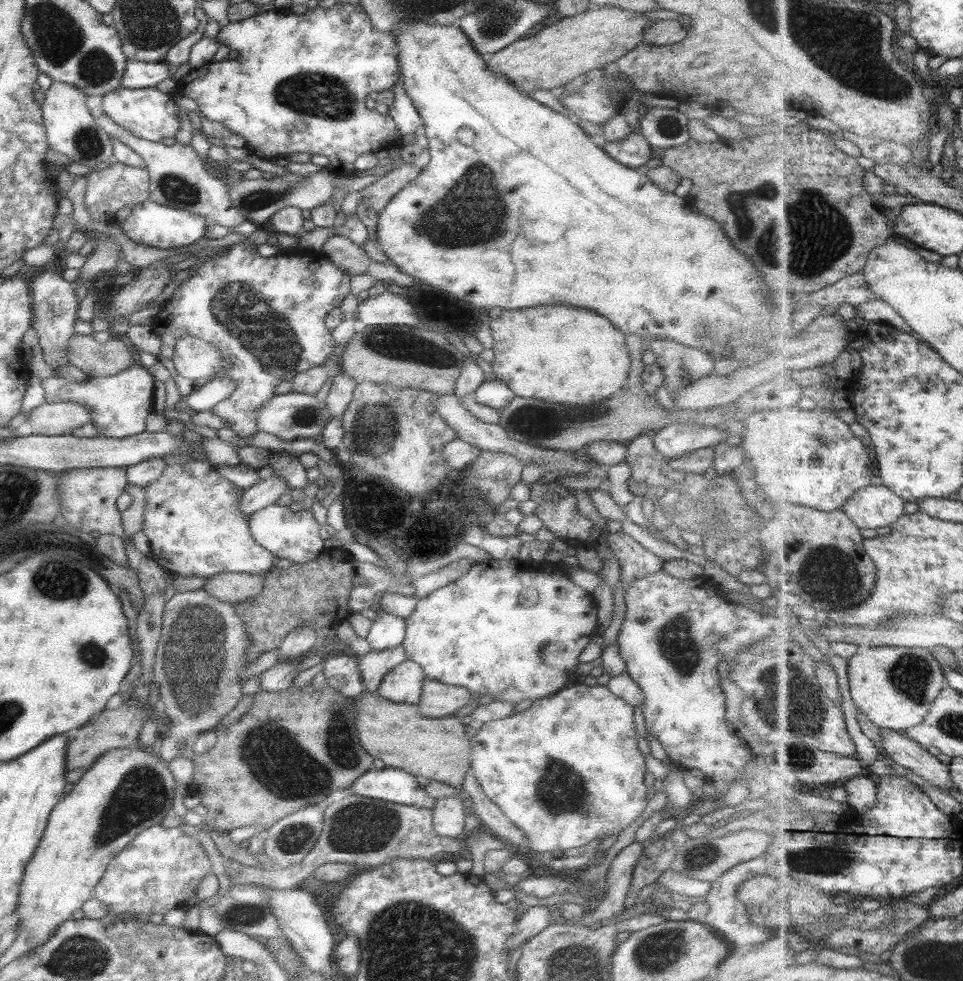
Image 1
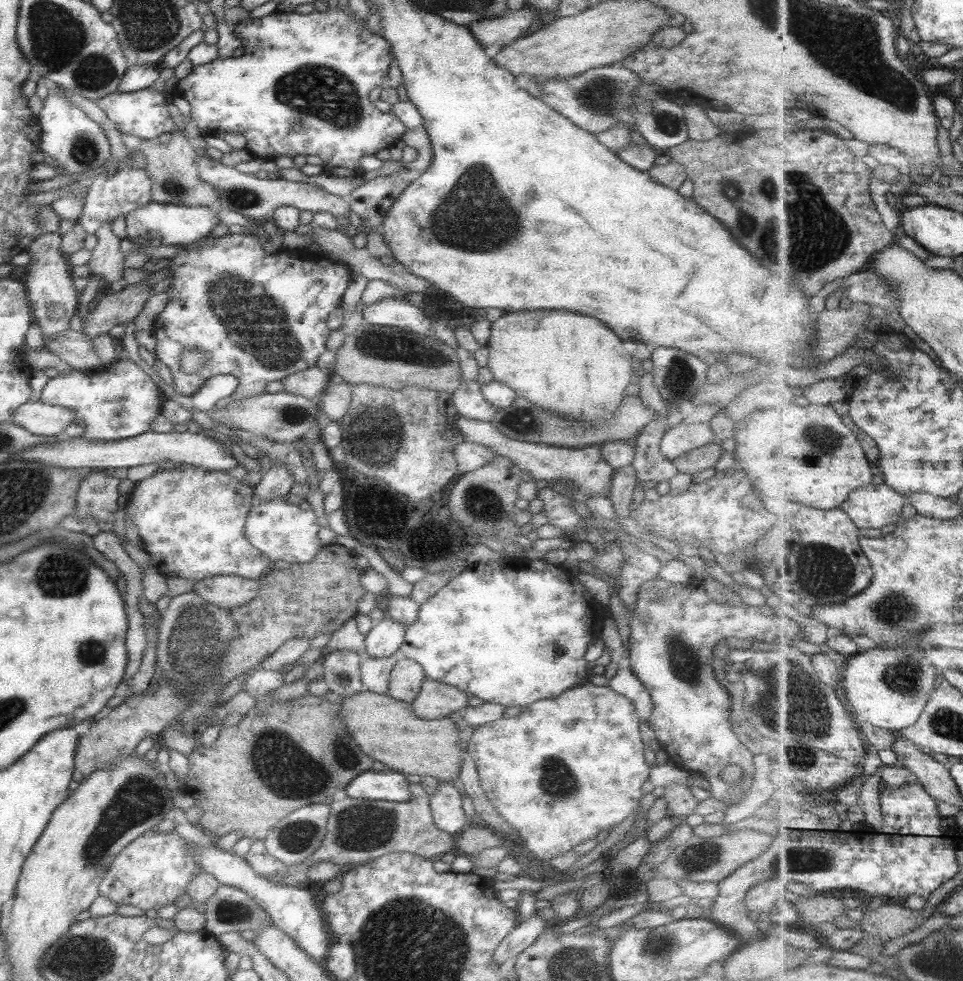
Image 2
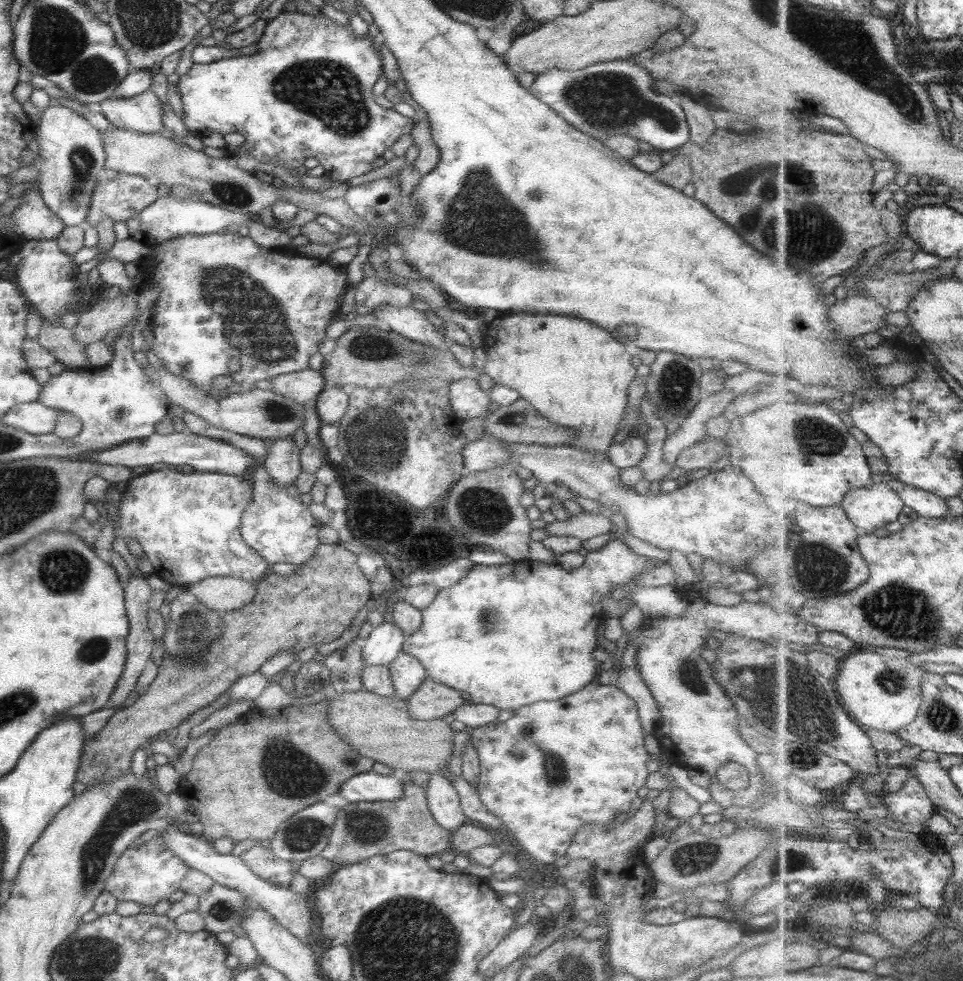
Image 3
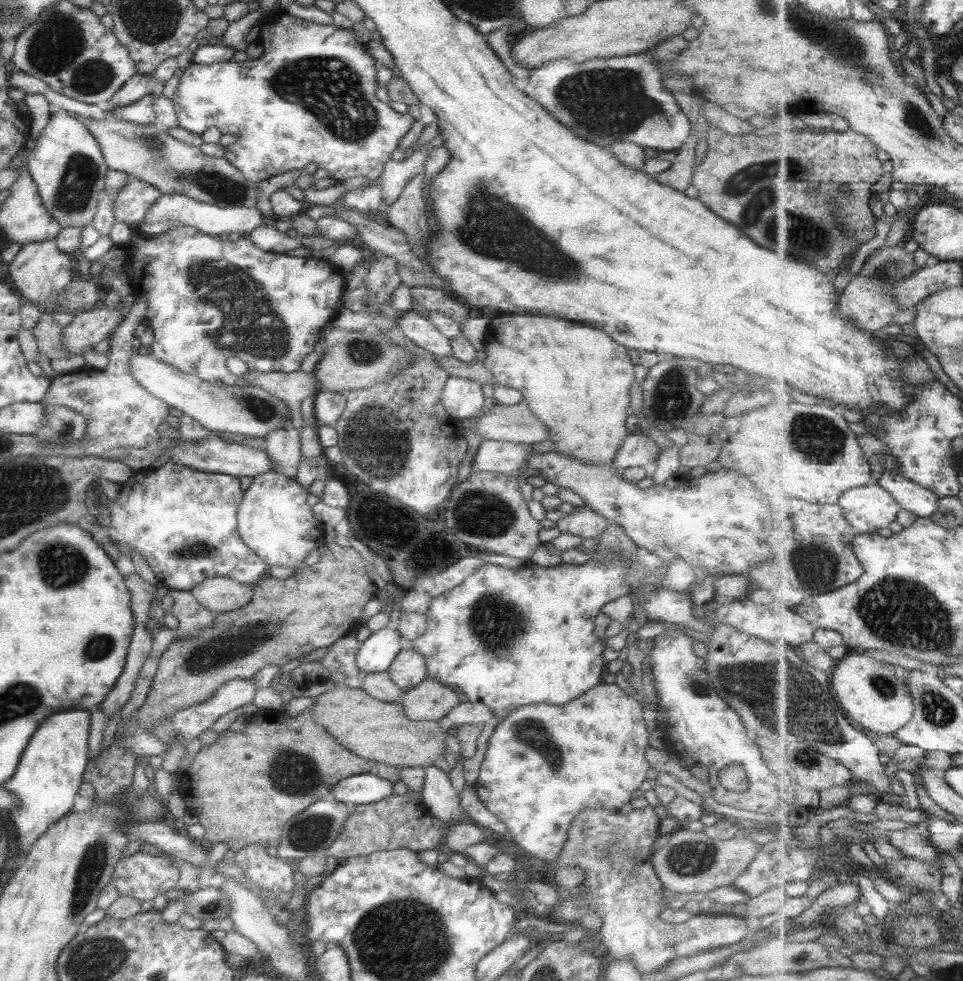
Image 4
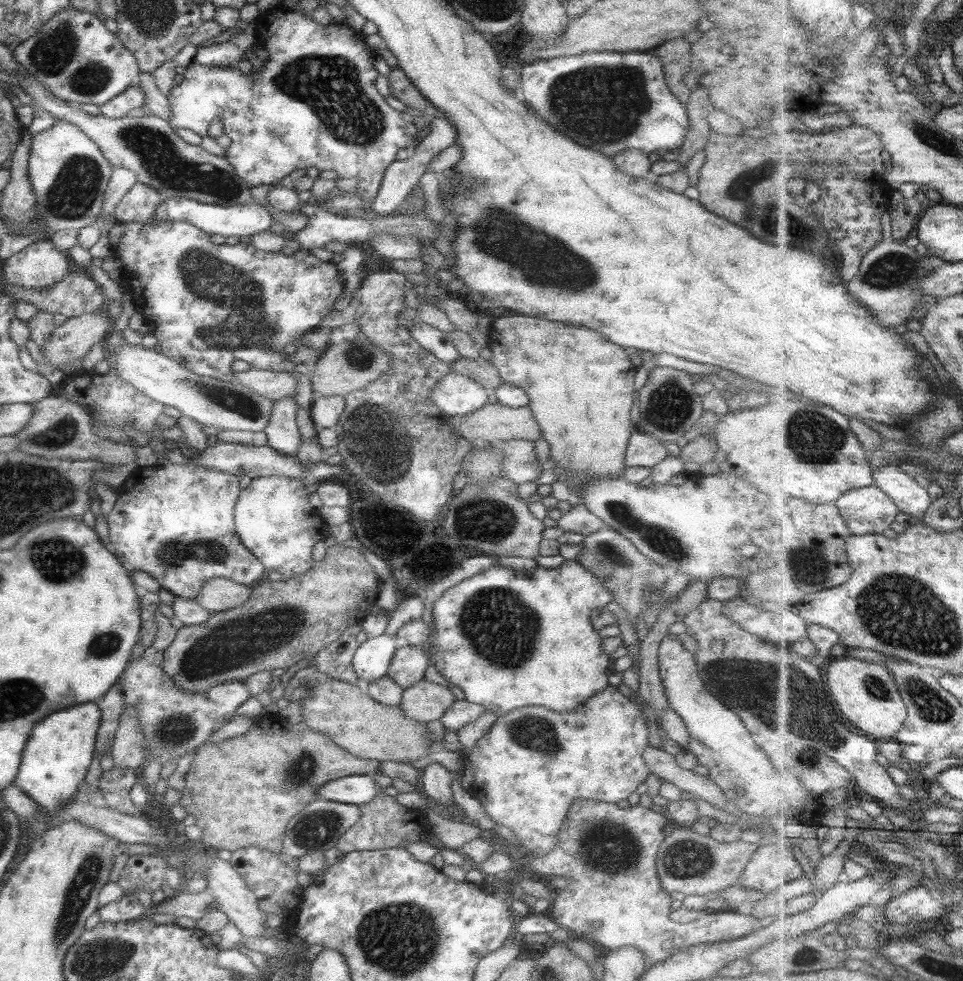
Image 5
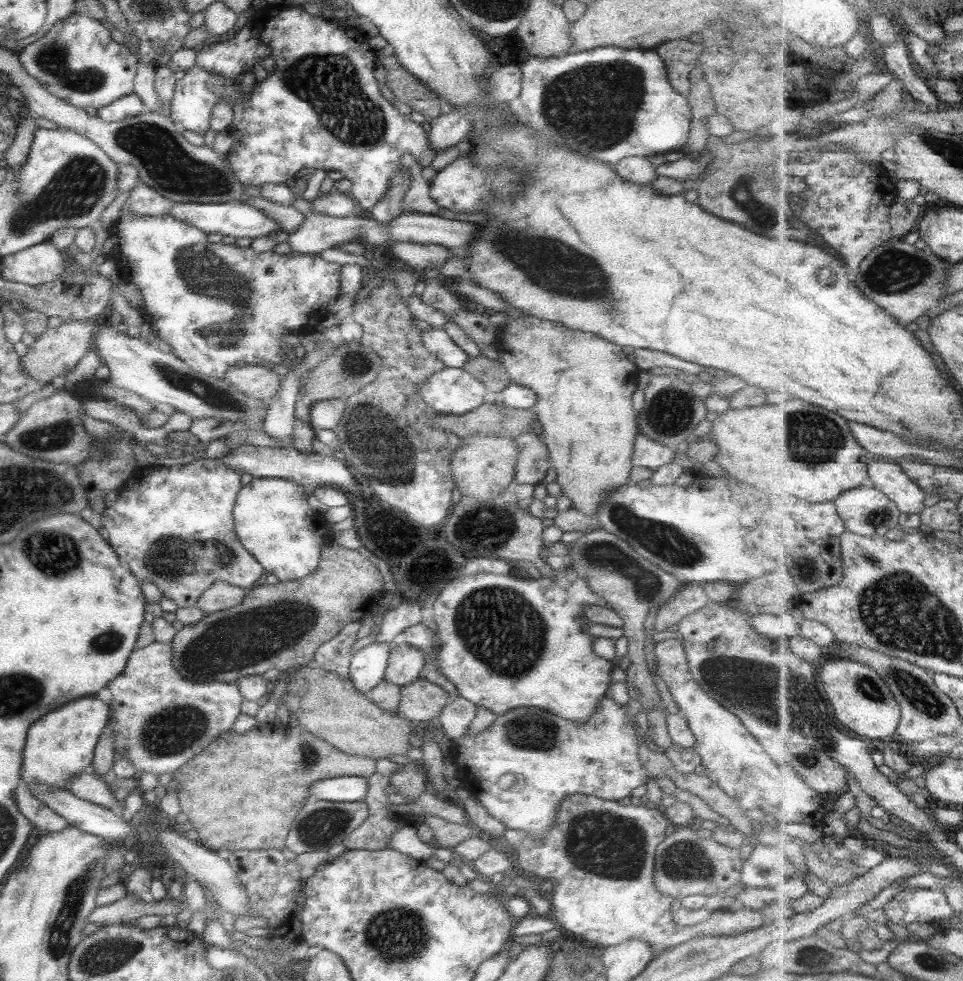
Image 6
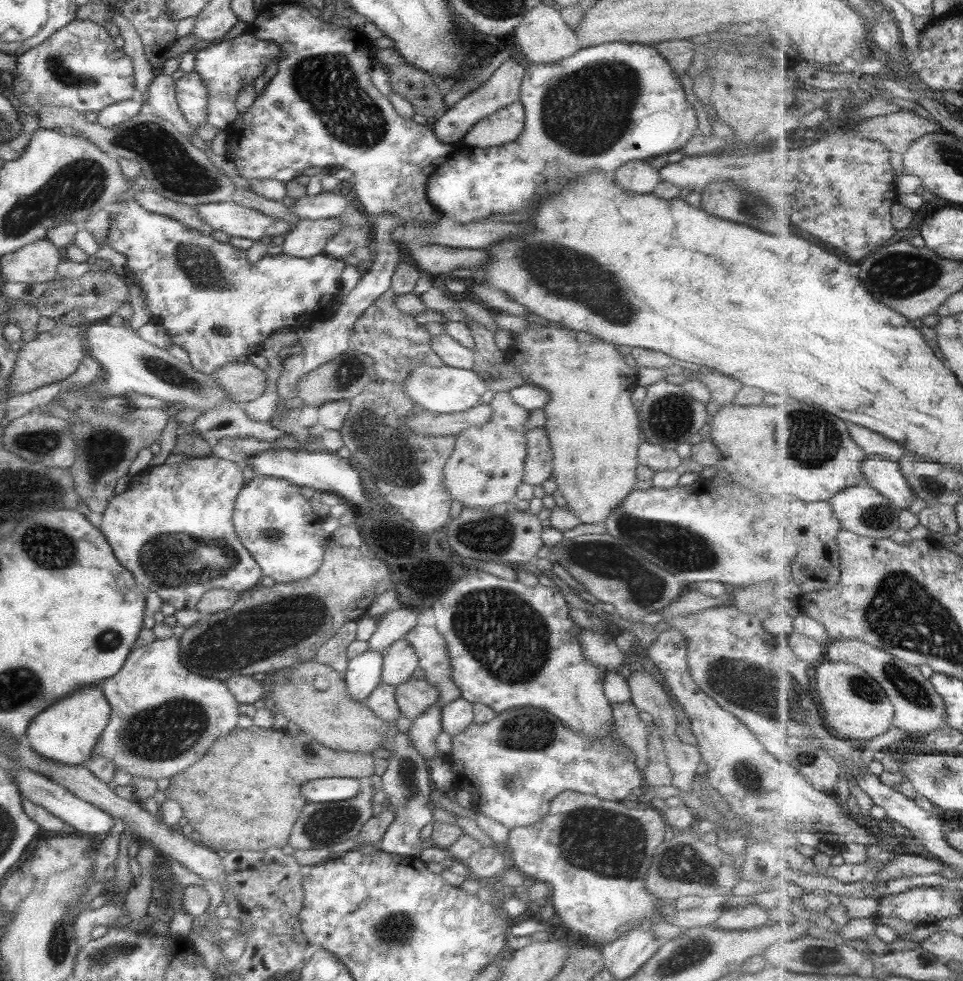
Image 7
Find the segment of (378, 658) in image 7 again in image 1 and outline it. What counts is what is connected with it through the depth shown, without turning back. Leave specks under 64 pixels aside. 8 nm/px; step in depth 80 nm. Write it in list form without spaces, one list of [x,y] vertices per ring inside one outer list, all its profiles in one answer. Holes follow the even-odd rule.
[[[379,612],[366,634],[370,650],[387,650],[402,643],[405,623],[402,618]]]

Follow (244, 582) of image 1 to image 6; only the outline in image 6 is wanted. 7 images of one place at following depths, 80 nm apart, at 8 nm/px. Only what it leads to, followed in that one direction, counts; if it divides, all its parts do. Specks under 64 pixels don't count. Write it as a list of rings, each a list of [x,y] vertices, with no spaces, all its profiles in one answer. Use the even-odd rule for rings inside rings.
[[[217,581],[205,589],[197,599],[196,607],[205,615],[220,611],[241,602],[246,590]]]

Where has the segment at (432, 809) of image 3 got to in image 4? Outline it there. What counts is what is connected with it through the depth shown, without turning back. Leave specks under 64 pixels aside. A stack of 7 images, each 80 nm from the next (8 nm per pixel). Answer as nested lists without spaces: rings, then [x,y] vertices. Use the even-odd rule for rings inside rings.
[[[432,765],[424,769],[420,793],[422,804],[431,817],[443,824],[462,820],[459,797],[440,767]]]

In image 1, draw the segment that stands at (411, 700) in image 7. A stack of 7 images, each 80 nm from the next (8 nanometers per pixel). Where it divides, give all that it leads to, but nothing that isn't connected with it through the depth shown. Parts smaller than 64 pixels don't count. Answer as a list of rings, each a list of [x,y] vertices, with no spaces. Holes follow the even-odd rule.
[[[425,679],[416,705],[423,718],[434,719],[453,716],[459,708],[472,701],[471,693],[465,688]]]

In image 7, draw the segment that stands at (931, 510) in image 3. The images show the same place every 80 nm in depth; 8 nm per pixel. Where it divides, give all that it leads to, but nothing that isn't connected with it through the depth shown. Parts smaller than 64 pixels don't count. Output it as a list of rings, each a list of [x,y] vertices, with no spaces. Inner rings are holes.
[[[875,455],[868,456],[863,462],[863,475],[871,487],[903,510],[907,510],[915,500],[919,500],[913,495],[901,466],[891,460]]]

